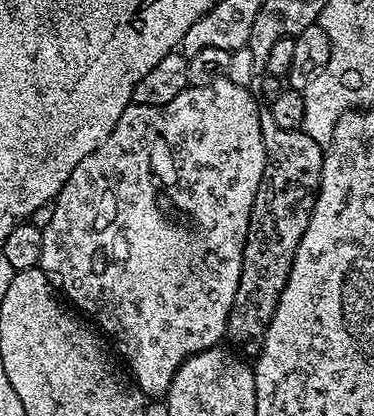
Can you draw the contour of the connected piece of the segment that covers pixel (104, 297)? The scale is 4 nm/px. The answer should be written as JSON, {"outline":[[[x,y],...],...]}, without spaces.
{"outline":[[[226,76],[209,83],[209,87],[188,87],[185,91],[181,91],[181,95],[177,95],[177,99],[164,105],[136,105],[134,103],[128,105],[121,119],[117,119],[117,127],[113,127],[109,139],[105,139],[105,143],[101,143],[97,151],[85,155],[85,159],[81,159],[81,163],[73,167],[73,175],[69,175],[65,187],[61,187],[59,196],[53,202],[53,219],[49,219],[49,227],[43,229],[38,268],[57,281],[59,277],[58,284],[61,289],[63,284],[63,289],[67,292],[66,300],[80,314],[88,313],[83,315],[90,318],[110,338],[113,345],[115,340],[114,348],[125,362],[134,384],[138,385],[139,390],[151,399],[162,398],[169,391],[173,383],[173,375],[177,375],[185,359],[206,349],[216,348],[227,336],[229,311],[233,307],[233,299],[237,295],[237,287],[241,279],[251,208],[255,202],[259,184],[263,182],[263,172],[267,162],[265,143],[261,139],[261,119],[259,118],[261,105],[256,94],[254,92],[251,94],[251,91],[248,86],[233,83]]]}

